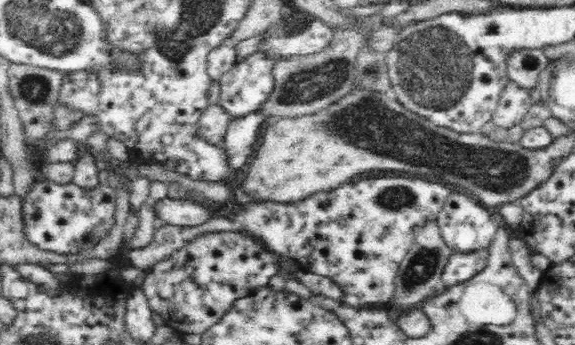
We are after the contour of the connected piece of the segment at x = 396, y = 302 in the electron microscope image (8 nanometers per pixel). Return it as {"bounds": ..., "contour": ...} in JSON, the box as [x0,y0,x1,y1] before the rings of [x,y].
{"bounds":[385,221,453,324],"contour":[[[428,221],[423,228],[417,231],[415,245],[408,251],[397,270],[394,282],[394,291],[391,300],[385,305],[385,312],[391,317],[391,324],[398,324],[398,318],[407,315],[411,310],[419,307],[426,299],[442,292],[446,287],[442,283],[442,268],[453,253],[441,238],[435,221]]]}

